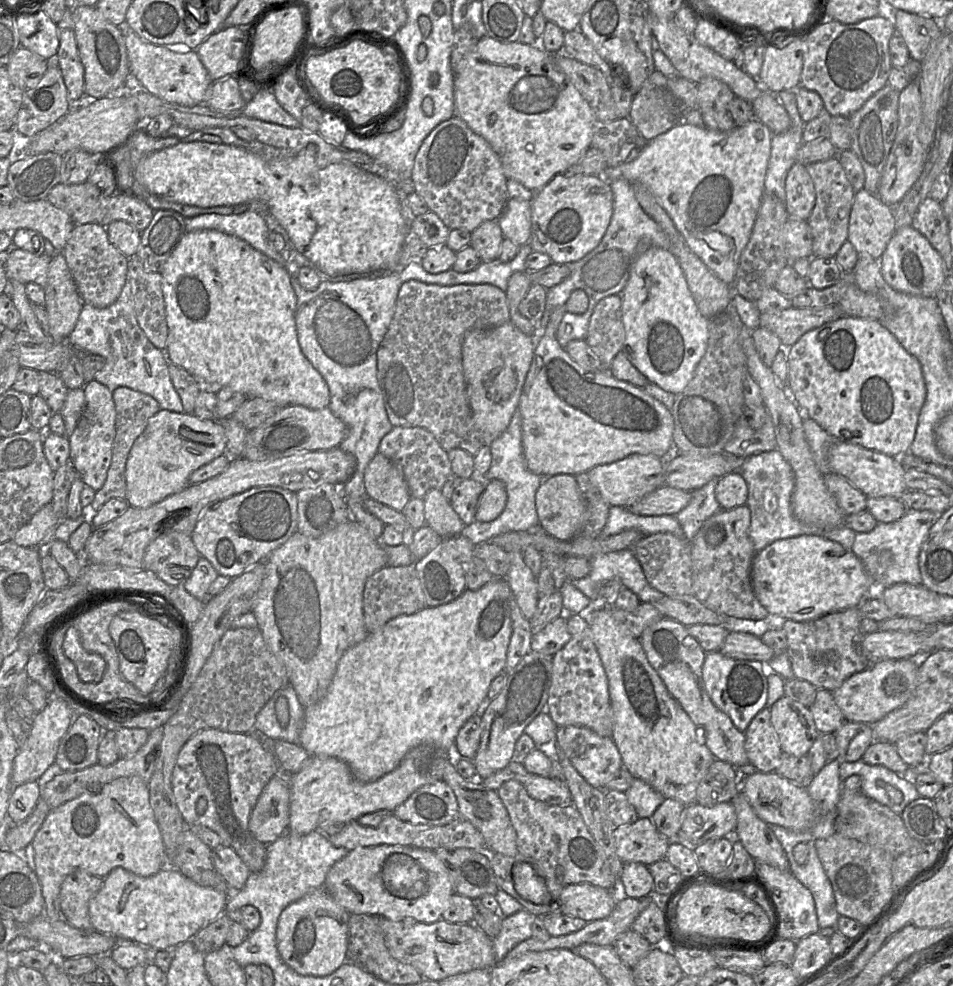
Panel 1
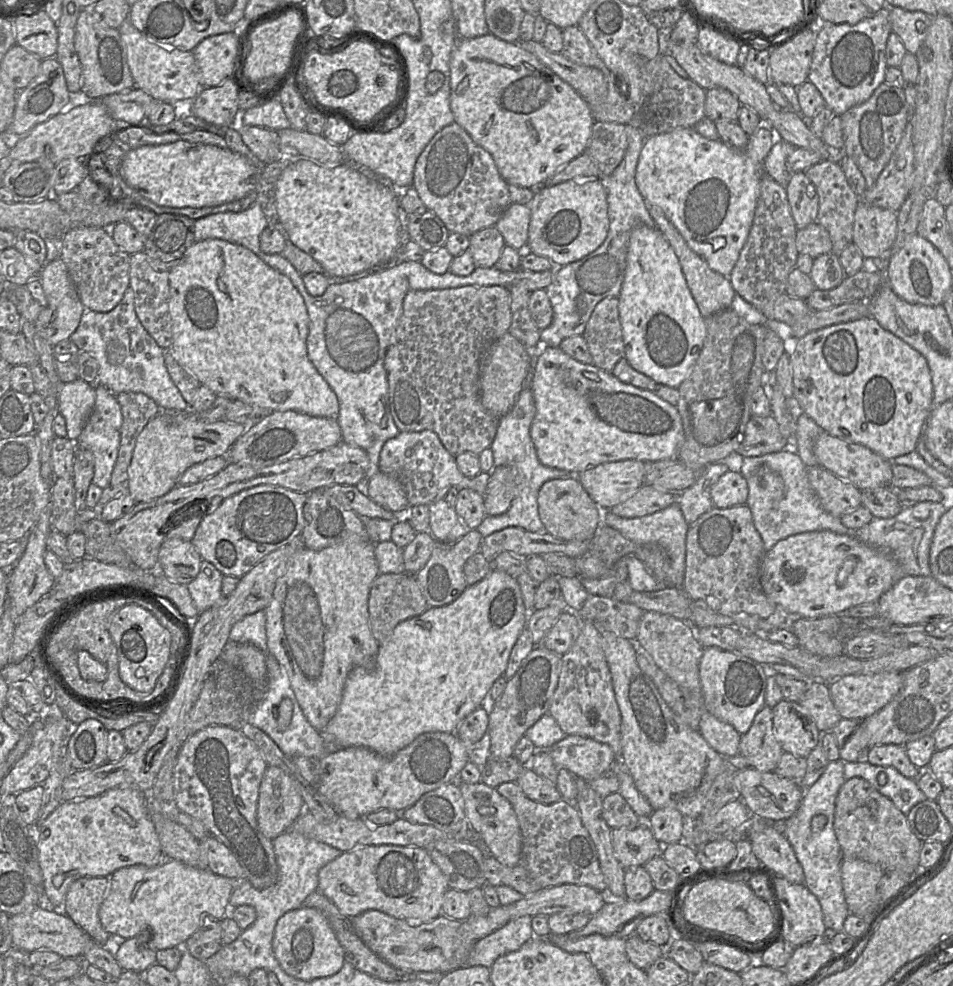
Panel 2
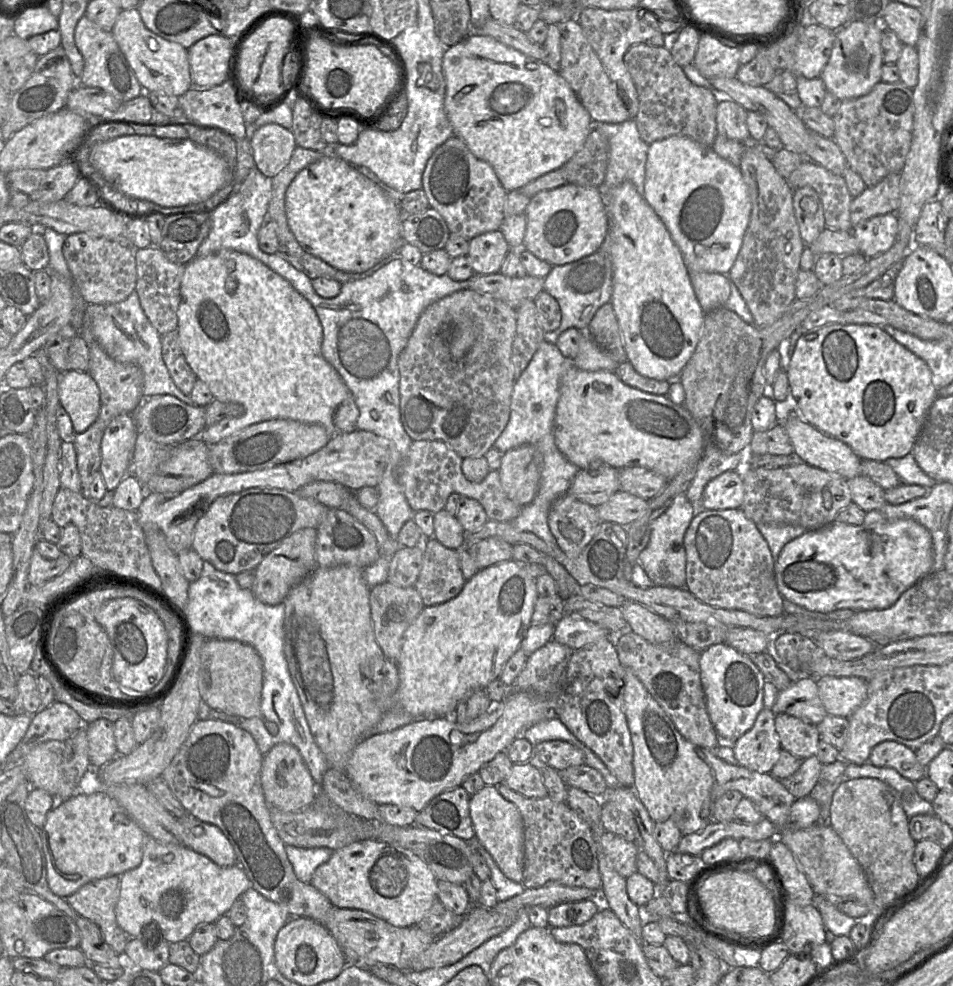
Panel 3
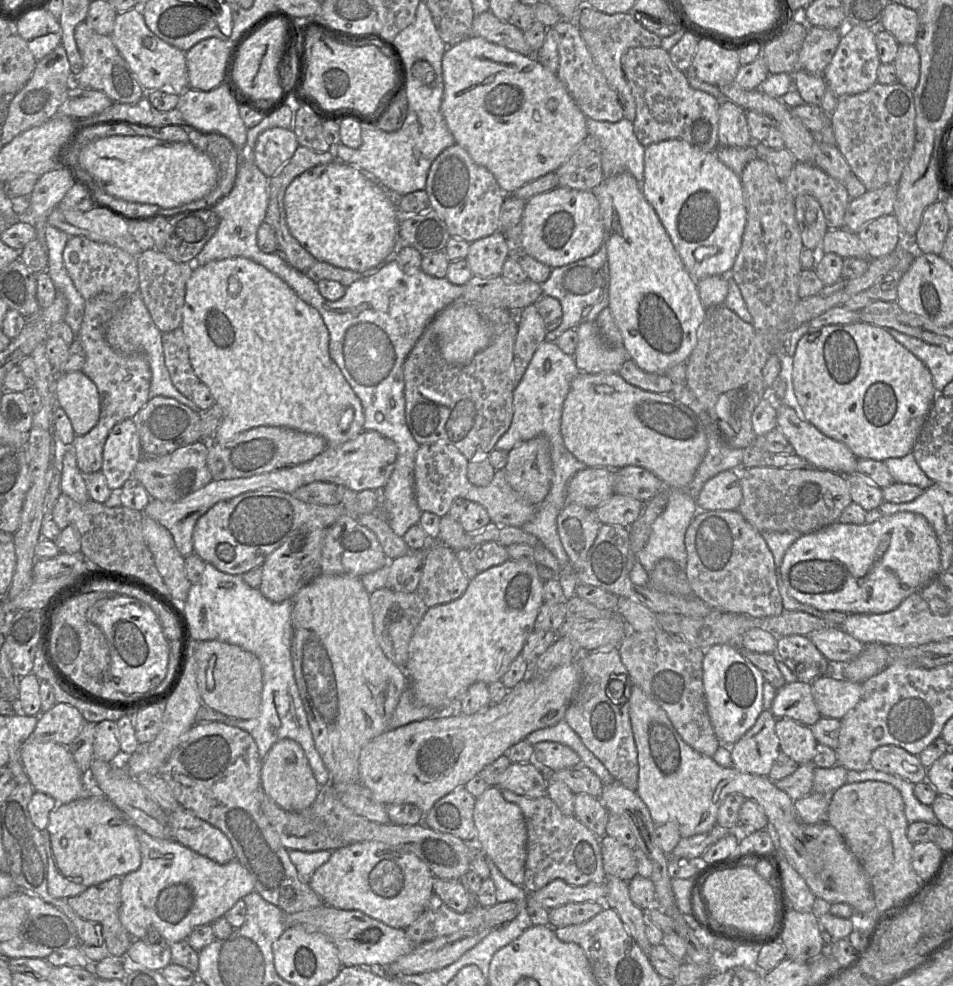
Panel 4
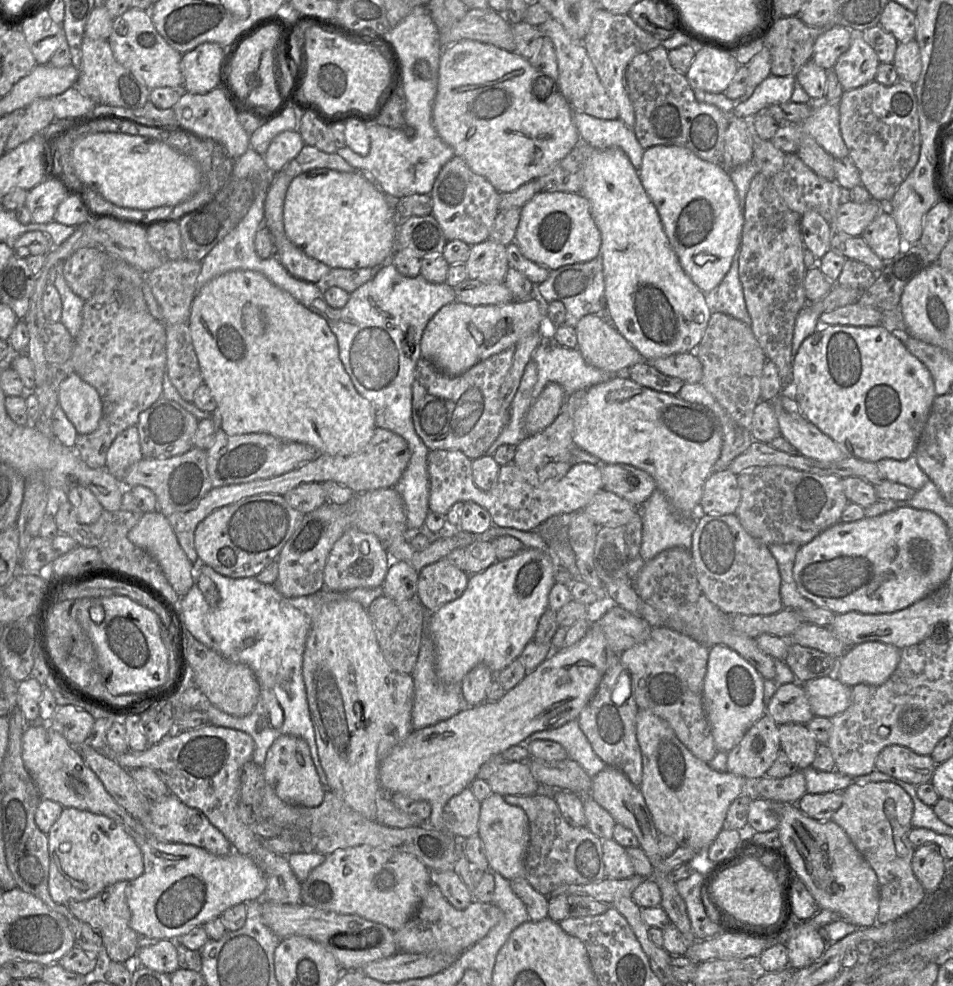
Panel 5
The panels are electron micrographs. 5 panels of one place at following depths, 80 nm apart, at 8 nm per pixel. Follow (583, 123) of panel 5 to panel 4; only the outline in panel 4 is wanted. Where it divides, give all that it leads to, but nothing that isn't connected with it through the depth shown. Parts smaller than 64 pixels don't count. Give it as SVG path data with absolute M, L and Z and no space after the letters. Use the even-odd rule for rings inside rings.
M586 118L586 127L601 146L603 179L628 172L642 190L645 147L638 141L633 123L625 118L615 123Z

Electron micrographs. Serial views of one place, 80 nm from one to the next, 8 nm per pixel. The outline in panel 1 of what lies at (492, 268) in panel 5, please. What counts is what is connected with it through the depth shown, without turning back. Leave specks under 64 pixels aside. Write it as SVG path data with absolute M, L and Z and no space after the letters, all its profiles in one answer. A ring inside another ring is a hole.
M489 220L471 232L470 245L475 249L482 262L490 262L499 259L504 238L498 221Z

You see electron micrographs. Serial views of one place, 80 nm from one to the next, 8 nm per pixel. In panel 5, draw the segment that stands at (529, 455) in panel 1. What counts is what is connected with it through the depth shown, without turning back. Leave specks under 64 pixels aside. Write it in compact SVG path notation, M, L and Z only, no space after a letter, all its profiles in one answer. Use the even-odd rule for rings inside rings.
M618 374L587 389L584 403L575 414L573 442L599 458L601 464L631 465L650 474L678 518L688 519L699 513L704 484L720 456L723 439L720 420L709 408L646 388L625 374Z

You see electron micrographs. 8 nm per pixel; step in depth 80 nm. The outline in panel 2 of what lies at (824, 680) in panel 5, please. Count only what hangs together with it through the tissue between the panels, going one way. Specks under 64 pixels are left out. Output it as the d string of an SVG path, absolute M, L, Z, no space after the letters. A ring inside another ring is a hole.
M902 672L846 675L828 683L831 699L842 719L864 720L899 692Z

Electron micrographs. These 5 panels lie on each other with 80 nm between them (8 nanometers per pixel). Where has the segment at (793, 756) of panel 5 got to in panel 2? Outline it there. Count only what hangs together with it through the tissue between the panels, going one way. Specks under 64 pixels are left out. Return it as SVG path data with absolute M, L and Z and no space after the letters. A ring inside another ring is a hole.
M785 699L772 712L774 732L783 752L807 758L823 734L809 712L800 703Z

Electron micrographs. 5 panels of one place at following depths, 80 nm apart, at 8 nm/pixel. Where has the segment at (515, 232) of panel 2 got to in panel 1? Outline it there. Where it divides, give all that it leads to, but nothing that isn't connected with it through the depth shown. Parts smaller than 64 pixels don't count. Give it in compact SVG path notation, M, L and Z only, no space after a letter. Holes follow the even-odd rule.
M509 197L497 221L505 238L520 247L531 239L531 217L531 201Z

